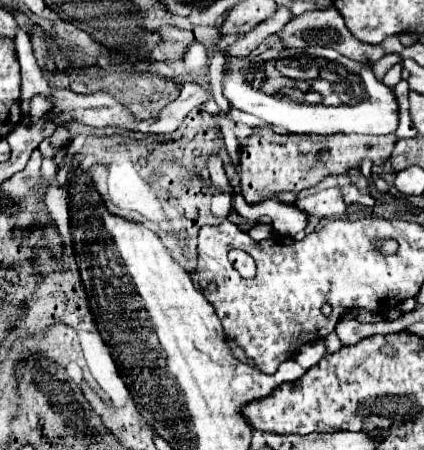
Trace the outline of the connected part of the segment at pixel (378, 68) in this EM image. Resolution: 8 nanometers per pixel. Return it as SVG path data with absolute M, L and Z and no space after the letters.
M385 55L383 59L379 59L377 63L373 63L371 67L373 67L373 73L377 75L377 77L383 77L387 71L389 71L389 67L393 65L393 63L397 63L401 57L399 55Z

